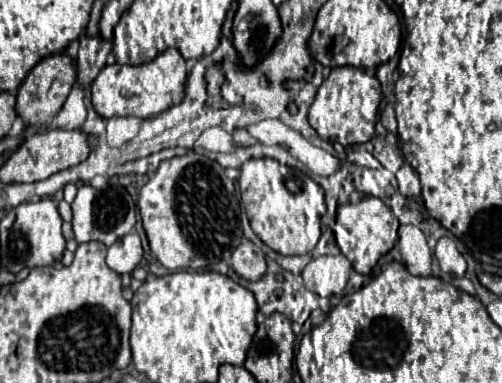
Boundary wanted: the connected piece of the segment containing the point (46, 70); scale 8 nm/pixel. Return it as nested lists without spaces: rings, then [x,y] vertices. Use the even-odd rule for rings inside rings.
[[[65,52],[45,56],[23,80],[19,92],[17,92],[17,114],[25,120],[27,126],[43,126],[51,124],[53,116],[61,110],[63,102],[67,100],[73,84],[77,82],[77,70],[75,60],[67,56]]]

